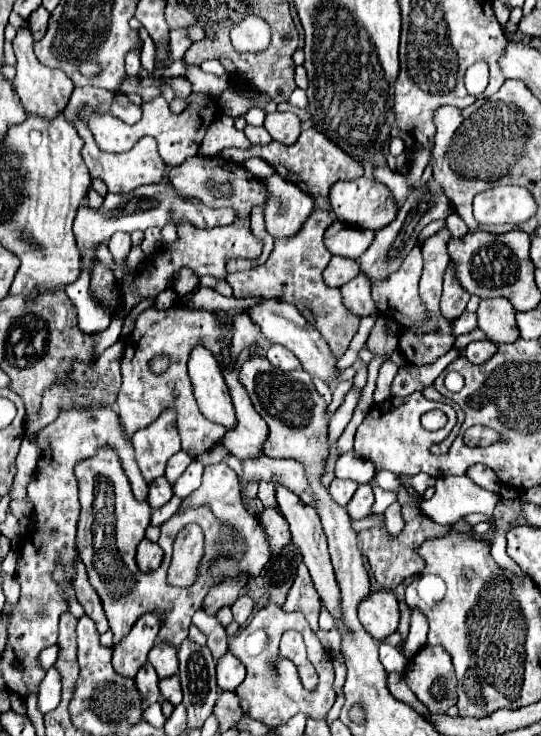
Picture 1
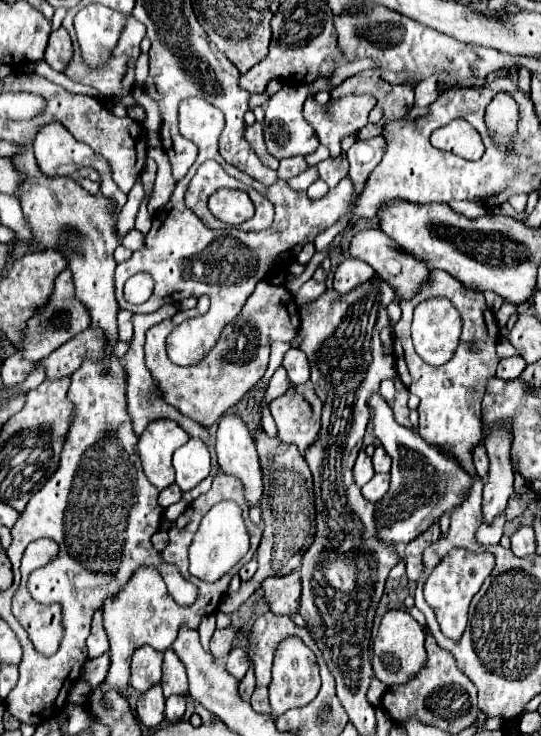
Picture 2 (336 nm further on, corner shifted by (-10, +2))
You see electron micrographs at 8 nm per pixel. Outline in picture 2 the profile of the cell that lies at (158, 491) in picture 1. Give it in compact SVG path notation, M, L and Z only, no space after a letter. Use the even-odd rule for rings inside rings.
M172 484L170 488L166 488L166 490L160 492L158 504L162 504L162 508L168 508L170 504L176 504L180 498L182 498L182 490L178 488L178 484Z

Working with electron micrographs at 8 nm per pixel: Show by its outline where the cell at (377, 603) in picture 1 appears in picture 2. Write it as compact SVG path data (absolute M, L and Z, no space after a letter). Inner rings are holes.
M388 610L384 614L372 650L374 650L374 656L372 656L374 674L386 686L406 684L426 664L426 650L424 650L424 632L422 632L422 626L408 612L404 612L404 610Z

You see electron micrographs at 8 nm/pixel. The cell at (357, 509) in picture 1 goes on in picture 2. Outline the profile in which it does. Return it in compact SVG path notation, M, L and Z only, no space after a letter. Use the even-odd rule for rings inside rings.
M376 474L368 484L362 486L362 494L368 502L378 502L390 486L390 474Z

